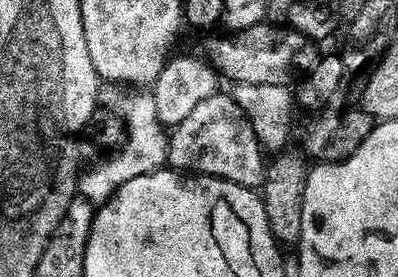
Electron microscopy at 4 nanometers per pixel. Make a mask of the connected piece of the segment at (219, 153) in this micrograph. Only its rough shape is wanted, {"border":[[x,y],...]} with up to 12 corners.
{"border":[[230,93],[172,128],[166,163],[261,188],[267,160]]}

